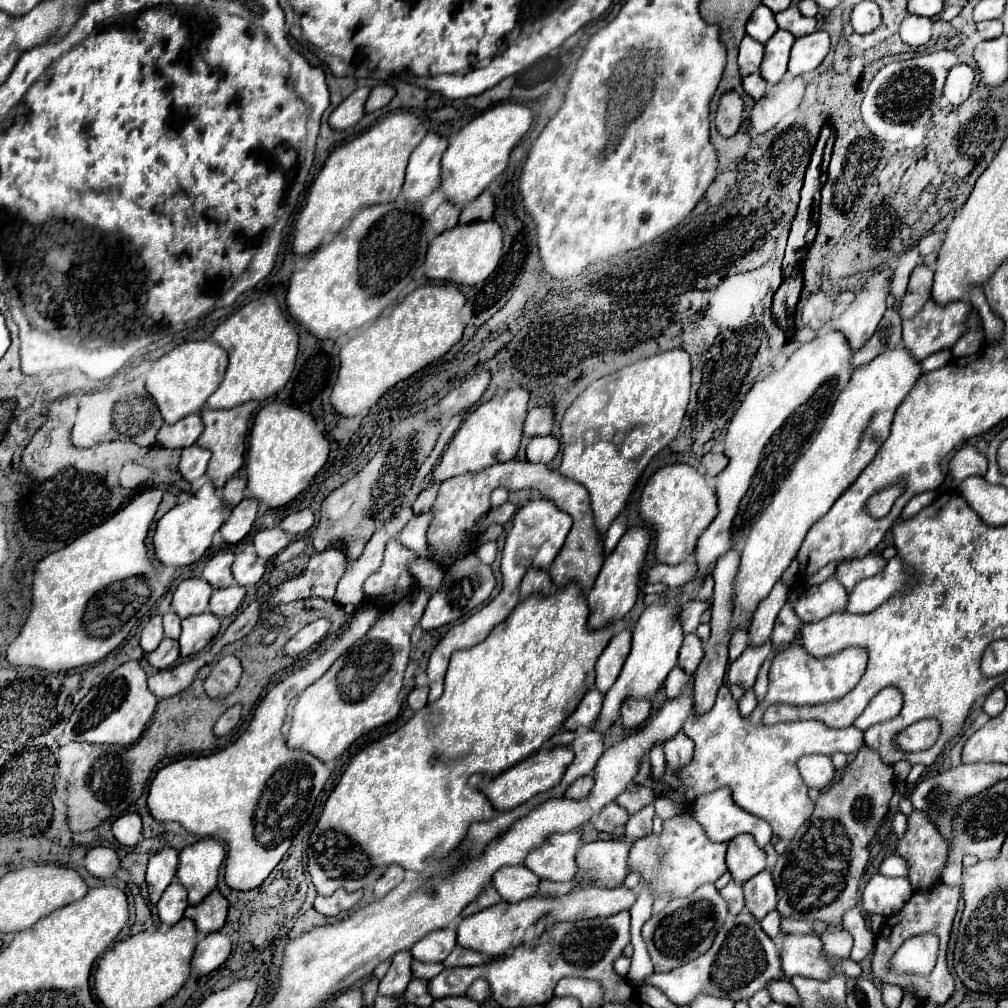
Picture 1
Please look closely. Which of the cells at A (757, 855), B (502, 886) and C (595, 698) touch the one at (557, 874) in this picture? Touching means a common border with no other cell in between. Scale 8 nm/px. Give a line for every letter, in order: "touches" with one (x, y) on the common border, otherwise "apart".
A: apart
B: touches (531, 871)
C: apart

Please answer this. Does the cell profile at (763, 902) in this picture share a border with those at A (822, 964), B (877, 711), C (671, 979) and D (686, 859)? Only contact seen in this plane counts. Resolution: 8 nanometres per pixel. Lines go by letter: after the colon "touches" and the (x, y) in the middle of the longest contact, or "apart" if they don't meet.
A: apart
B: apart
C: touches (752, 915)
D: apart

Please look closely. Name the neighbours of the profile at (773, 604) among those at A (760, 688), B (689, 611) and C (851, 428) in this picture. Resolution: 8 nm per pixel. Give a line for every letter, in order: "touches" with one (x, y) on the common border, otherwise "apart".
A: apart
B: apart
C: touches (760, 601)

